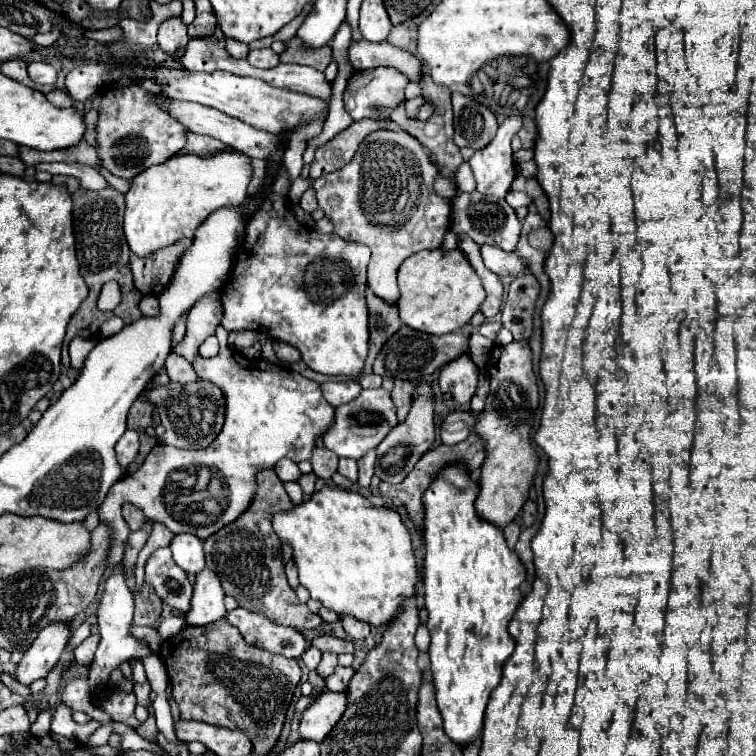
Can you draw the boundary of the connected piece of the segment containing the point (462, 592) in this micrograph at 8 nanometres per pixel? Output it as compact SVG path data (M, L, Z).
M448 465L424 493L424 601L428 611L428 631L432 637L428 649L432 661L430 671L438 709L444 721L444 733L460 749L466 749L480 737L488 697L500 683L502 667L514 651L514 639L508 633L508 623L520 605L520 585L526 579L526 569L516 553L508 549L504 533L476 515L476 493L478 485L470 481L464 465Z

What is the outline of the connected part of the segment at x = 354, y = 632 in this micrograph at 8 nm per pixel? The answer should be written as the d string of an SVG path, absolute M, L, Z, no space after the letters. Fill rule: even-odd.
M340 617L340 621L342 621L346 633L348 633L350 637L354 637L356 641L362 641L362 639L368 637L368 623L358 621L358 619L354 619L354 617Z

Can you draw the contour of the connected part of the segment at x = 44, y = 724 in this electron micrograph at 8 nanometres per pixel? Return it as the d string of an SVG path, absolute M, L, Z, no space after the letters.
M52 709L40 711L36 723L32 723L32 727L30 727L30 733L36 735L36 737L48 735L48 733L50 733L50 719L52 719Z

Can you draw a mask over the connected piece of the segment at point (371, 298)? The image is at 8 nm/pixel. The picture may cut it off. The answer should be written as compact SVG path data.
M366 287L366 303L370 311L370 351L366 357L366 373L372 373L372 361L376 353L380 351L380 345L400 329L402 321L398 317L398 309L394 303L386 303L380 297L372 293L370 287Z

